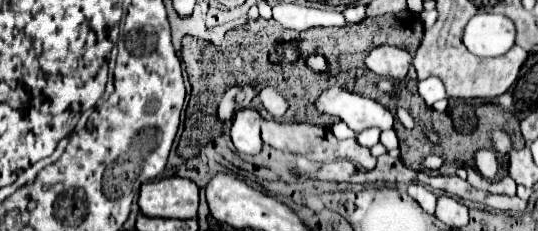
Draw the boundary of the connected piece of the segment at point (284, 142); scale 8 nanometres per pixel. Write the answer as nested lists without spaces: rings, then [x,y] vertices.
[[[263,120],[261,124],[261,134],[263,142],[279,148],[279,150],[291,150],[291,152],[301,152],[305,154],[311,162],[329,162],[331,158],[345,158],[365,170],[372,170],[377,159],[371,155],[370,149],[363,147],[356,138],[337,140],[329,128],[323,126],[313,126],[307,122],[275,122],[275,120]]]

